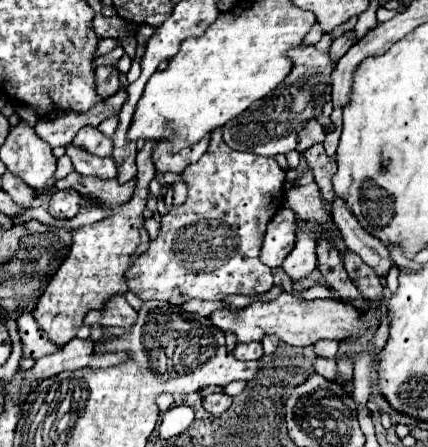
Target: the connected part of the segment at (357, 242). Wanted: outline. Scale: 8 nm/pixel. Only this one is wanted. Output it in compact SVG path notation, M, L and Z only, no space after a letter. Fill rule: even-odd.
M340 198L334 200L332 220L338 226L346 246L354 254L358 254L378 274L378 278L386 278L390 268L396 266L396 262L392 260L392 256L388 252L388 248L380 240L376 240L374 236L368 236L368 232L364 232L360 228L358 220L348 212L348 206Z

